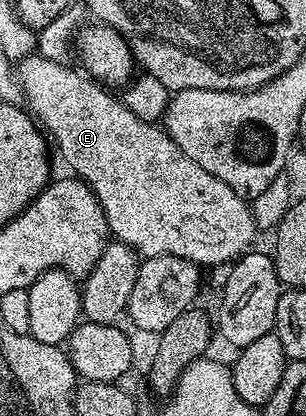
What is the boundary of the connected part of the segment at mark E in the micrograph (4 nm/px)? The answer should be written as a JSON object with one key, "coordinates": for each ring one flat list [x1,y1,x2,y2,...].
{"coordinates":[[31,54,17,61,16,79,22,86,22,99,33,119,52,140,54,135,63,162,96,194,104,210,110,236,117,243,128,245,141,257,172,255,204,268,216,264,229,265,251,251,253,244,250,243,256,235,251,205,237,196,228,182,220,182,220,178,208,174,204,166,196,166,196,162,192,162,192,158,188,158,188,154,172,142,165,127,136,118,136,114,132,114,117,95,110,93,113,91,81,71,73,72,68,65,60,60]]}

